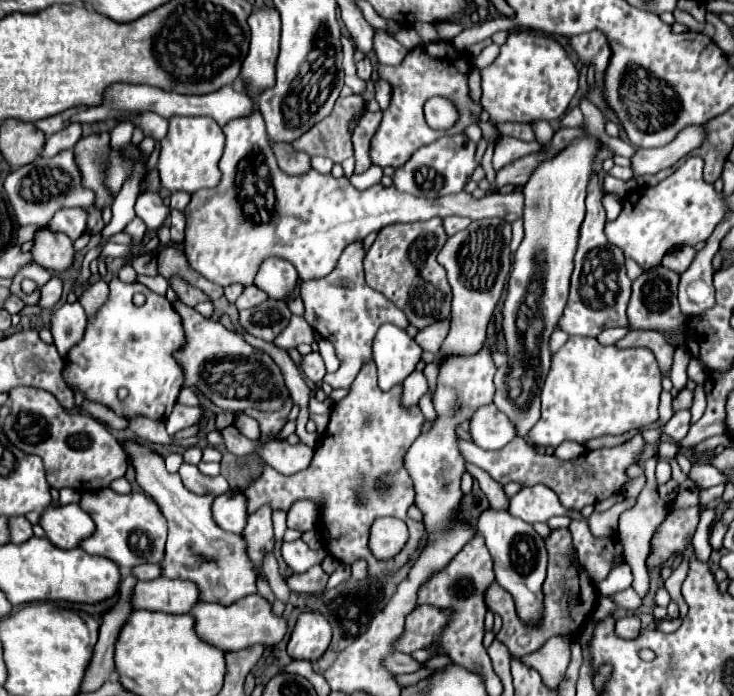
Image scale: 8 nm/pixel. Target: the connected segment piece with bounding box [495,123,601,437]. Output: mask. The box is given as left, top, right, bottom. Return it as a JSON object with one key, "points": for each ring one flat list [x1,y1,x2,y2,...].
{"points":[[581,123,583,135,573,139,563,151,541,161,523,187,525,239,513,257,507,297,503,303,503,333,507,341,507,365,495,375,495,405,515,423,517,435,525,437,539,419,539,391,551,365,549,337,561,319,569,295,573,255,579,243,579,229,585,217,585,197,601,139]]}

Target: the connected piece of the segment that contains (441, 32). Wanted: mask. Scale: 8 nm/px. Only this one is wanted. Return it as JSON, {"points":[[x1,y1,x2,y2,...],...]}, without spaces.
{"points":[[444,21,441,23,436,23,435,28,439,38,442,40,451,40,463,31,463,27,459,22,452,23,449,21]]}

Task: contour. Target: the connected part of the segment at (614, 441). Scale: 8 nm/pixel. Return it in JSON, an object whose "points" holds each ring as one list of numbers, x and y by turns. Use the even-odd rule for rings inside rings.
{"points":[[627,431,619,437,599,437,599,439,591,439,585,443,585,449,601,449,601,447,617,447,617,445,623,445,625,441,629,441,633,435,639,435,641,431]]}

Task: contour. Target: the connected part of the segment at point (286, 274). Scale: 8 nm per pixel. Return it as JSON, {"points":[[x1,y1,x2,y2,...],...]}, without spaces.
{"points":[[277,257,267,259,255,277,255,285,261,291,265,291,269,299,275,299,275,301,291,299,297,283,299,283,299,277,295,267,289,261,277,259]]}

